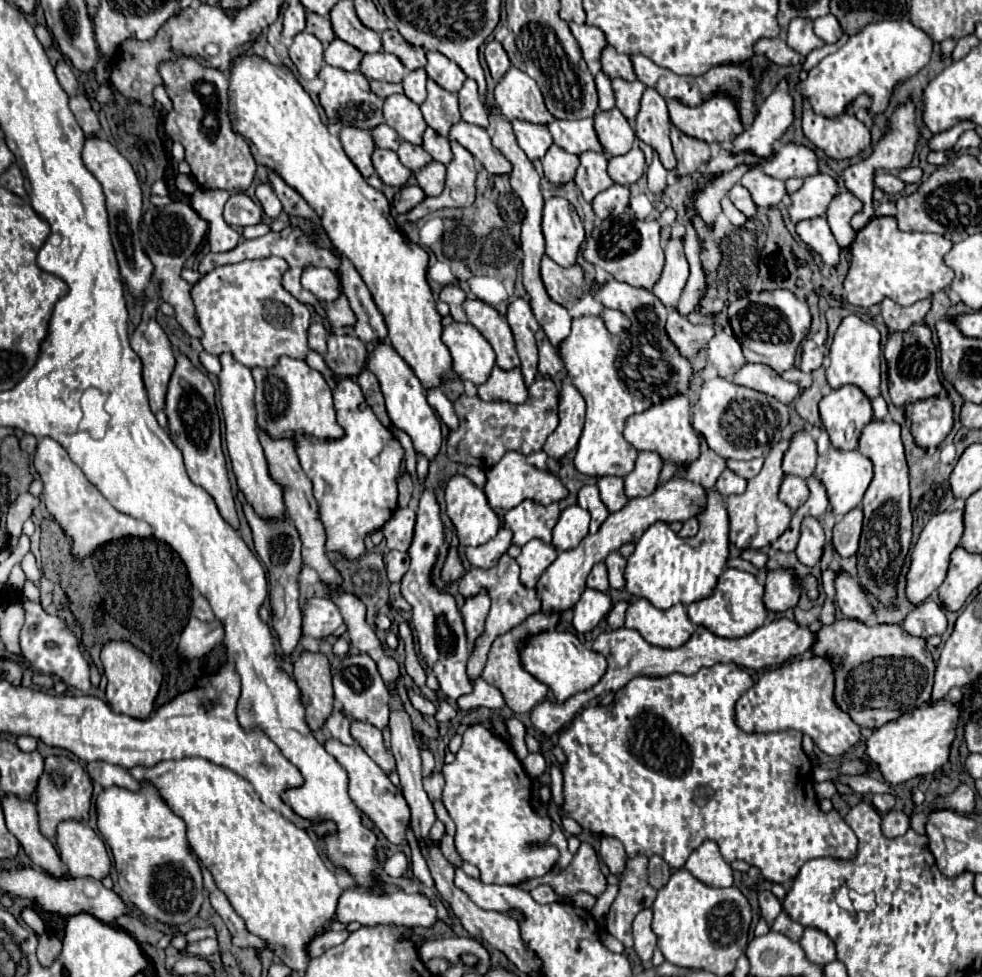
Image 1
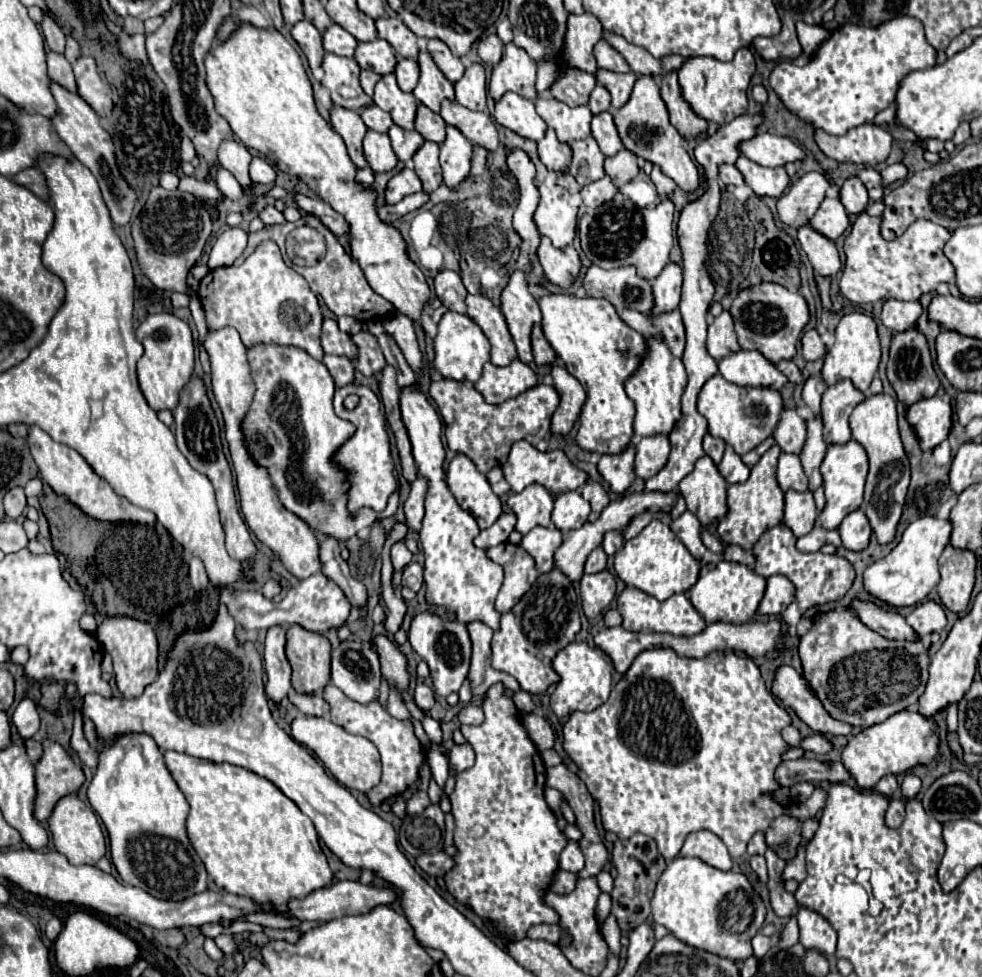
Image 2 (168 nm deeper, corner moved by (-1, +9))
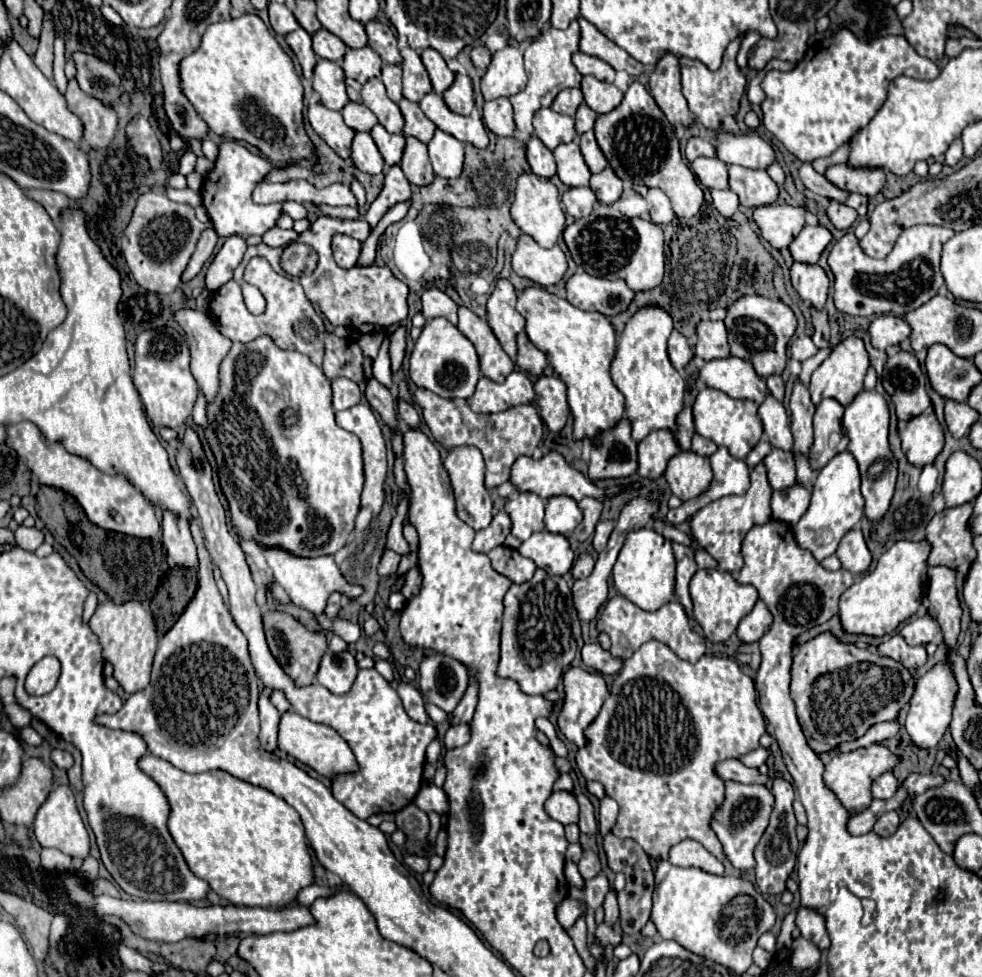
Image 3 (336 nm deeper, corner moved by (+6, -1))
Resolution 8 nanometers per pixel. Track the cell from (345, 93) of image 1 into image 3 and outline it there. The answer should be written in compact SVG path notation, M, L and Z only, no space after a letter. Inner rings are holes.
M318 59L316 63L314 91L320 95L326 107L336 111L340 111L350 101L344 87L344 71L340 69L340 65L328 59Z

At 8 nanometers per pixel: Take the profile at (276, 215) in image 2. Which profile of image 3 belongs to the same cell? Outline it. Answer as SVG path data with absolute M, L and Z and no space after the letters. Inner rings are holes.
M272 227L272 231L266 231L262 239L270 247L286 247L298 239L298 233L296 231L284 231L280 227Z

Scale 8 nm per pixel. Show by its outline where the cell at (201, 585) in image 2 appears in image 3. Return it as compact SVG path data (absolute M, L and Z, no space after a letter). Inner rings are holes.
M164 511L162 533L168 551L168 565L196 569L196 545L188 531L188 521L172 511Z

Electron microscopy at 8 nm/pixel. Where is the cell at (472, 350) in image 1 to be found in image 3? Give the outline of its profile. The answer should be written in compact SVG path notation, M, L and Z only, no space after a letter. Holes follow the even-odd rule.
M434 317L426 321L412 349L408 369L410 369L410 379L416 383L416 387L424 387L444 399L472 397L476 383L480 379L478 355L476 355L474 345L460 333L456 325L448 323L448 319L444 317Z

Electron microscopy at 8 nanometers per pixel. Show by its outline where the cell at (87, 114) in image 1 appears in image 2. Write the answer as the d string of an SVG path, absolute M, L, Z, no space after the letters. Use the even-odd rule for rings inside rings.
M47 51L47 67L49 67L49 77L57 85L61 85L63 89L67 89L71 93L77 93L77 83L73 77L73 71L71 71L71 63L63 55Z

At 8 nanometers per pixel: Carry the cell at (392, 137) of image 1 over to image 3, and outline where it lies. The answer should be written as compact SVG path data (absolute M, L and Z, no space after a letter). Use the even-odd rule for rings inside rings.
M350 101L348 105L342 107L342 117L344 117L346 125L354 131L370 131L378 123L376 115L366 105L354 103L354 101Z

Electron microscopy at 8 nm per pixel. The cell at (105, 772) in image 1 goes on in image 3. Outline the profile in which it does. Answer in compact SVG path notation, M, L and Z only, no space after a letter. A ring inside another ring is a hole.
M52 749L50 759L52 759L52 763L54 763L56 767L60 767L60 769L70 769L72 763L74 763L72 755L66 753L66 751L62 751L62 749Z

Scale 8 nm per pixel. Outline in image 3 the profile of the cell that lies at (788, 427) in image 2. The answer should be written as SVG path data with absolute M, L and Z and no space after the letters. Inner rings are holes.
M768 395L758 405L758 417L764 425L764 433L768 435L768 441L772 447L780 447L784 451L792 451L792 433L790 433L790 421L786 415L786 409L780 401L776 401L772 395Z

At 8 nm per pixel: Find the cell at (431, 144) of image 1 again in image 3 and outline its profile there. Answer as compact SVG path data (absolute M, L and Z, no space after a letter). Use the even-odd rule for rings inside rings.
M402 99L398 103L402 115L404 115L404 135L412 135L416 139L420 139L422 143L428 143L428 139L432 139L436 125L420 111L418 103L412 103L408 99Z

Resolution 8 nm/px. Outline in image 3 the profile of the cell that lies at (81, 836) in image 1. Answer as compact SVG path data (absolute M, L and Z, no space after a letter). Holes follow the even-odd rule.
M56 785L50 795L46 797L46 801L42 803L42 807L36 813L34 819L34 835L38 839L38 843L42 847L54 847L60 849L62 853L70 855L70 857L82 857L86 859L90 855L90 839L88 839L88 831L84 827L84 821L76 809L76 801L74 801L74 793L68 785Z

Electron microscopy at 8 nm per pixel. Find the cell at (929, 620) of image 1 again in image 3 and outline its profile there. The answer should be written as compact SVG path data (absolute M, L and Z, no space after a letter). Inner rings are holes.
M914 617L904 623L900 635L906 639L908 645L928 645L940 633L938 623L932 617Z

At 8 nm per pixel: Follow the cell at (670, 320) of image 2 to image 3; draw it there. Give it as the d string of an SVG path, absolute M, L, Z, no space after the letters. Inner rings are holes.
M676 329L672 331L672 335L668 339L668 355L670 355L672 365L678 371L684 371L684 367L694 359L694 349L690 347L688 339L682 333L678 333Z

